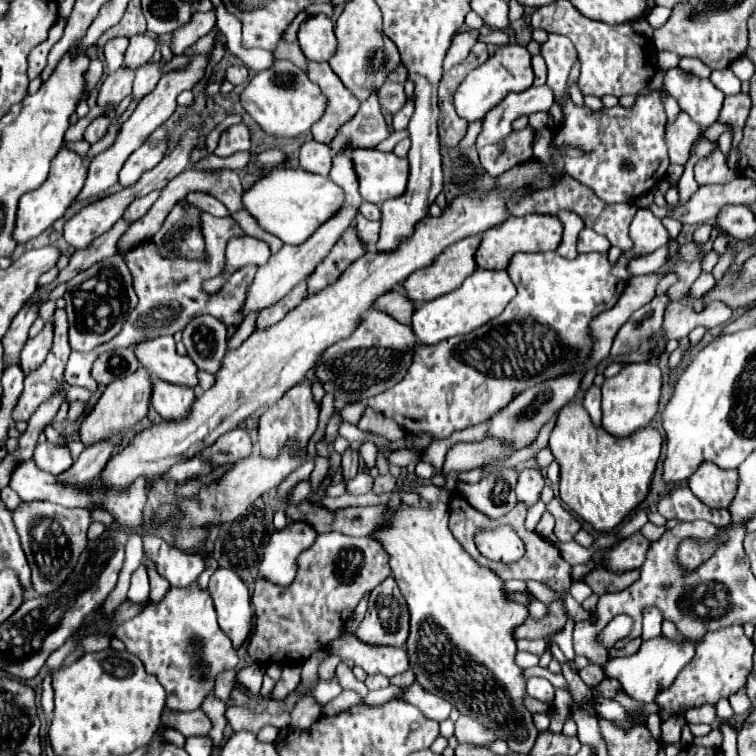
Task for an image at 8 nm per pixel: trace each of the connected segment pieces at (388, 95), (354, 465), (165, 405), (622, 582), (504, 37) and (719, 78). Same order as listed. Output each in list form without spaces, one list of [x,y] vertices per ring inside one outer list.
[[[387,80],[387,82],[379,88],[379,98],[381,98],[381,106],[383,106],[385,110],[389,110],[391,114],[399,112],[399,110],[403,108],[403,104],[407,102],[403,84],[391,82],[391,80]]]
[[[347,450],[347,452],[343,454],[341,470],[343,470],[343,482],[345,482],[345,484],[347,484],[351,478],[355,478],[355,474],[359,472],[359,454]]]
[[[153,378],[151,404],[165,420],[181,420],[189,414],[195,400],[193,388],[179,388],[179,384],[167,384],[165,380]]]
[[[591,568],[591,572],[583,578],[583,582],[593,590],[595,596],[603,596],[605,592],[619,592],[633,584],[639,576],[639,570],[629,570],[623,574],[613,574],[603,568]]]
[[[495,30],[488,35],[480,35],[479,42],[484,42],[486,44],[494,44],[497,46],[503,46],[509,43],[509,37],[506,32],[501,30]]]
[[[731,68],[725,70],[713,70],[711,72],[711,82],[723,90],[725,94],[739,94],[741,92],[741,82],[739,78],[731,72]]]

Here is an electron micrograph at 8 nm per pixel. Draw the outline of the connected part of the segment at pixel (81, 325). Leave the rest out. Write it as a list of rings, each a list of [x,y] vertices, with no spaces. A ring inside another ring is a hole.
[[[117,252],[115,256],[79,272],[67,282],[67,292],[63,298],[67,302],[65,310],[69,316],[71,350],[91,352],[99,344],[105,344],[107,340],[117,336],[123,328],[123,320],[127,320],[127,312],[137,304],[133,276],[125,264],[125,254]]]

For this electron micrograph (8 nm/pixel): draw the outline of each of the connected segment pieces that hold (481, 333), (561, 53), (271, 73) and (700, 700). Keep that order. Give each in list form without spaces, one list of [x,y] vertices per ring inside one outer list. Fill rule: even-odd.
[[[639,210],[635,214],[629,227],[629,236],[633,241],[633,250],[623,252],[615,264],[609,262],[609,258],[601,252],[579,254],[575,260],[567,260],[557,252],[515,254],[511,258],[507,272],[517,286],[517,296],[507,304],[505,312],[471,334],[453,336],[433,346],[419,344],[407,376],[387,392],[373,396],[369,400],[369,406],[385,418],[395,420],[403,430],[411,434],[425,432],[437,440],[447,438],[457,430],[489,420],[495,412],[507,406],[519,392],[535,384],[541,384],[543,380],[553,380],[553,376],[563,376],[567,372],[587,372],[587,362],[593,348],[589,328],[591,320],[617,304],[625,286],[633,278],[633,274],[629,272],[629,262],[633,258],[655,252],[669,240],[669,232],[661,224],[661,220],[655,218],[649,210]]]
[[[551,34],[545,44],[541,44],[541,56],[547,64],[547,86],[555,94],[555,102],[563,108],[563,120],[553,128],[555,136],[549,144],[559,158],[565,160],[565,171],[583,185],[591,188],[601,200],[607,203],[629,202],[643,192],[657,188],[667,174],[669,156],[667,144],[663,140],[663,130],[667,124],[663,100],[659,90],[649,94],[639,94],[631,108],[615,106],[603,108],[599,112],[587,106],[575,106],[565,90],[569,72],[577,62],[577,52],[571,40],[559,34]],[[567,148],[579,148],[583,154],[579,158],[569,158],[561,154]]]
[[[277,60],[273,68],[255,74],[255,78],[243,90],[241,102],[253,120],[265,130],[265,134],[275,138],[297,138],[323,116],[327,96],[323,96],[321,88],[313,84],[293,62]]]
[[[733,624],[731,628],[723,628],[717,632],[707,632],[701,644],[695,648],[695,656],[691,664],[679,672],[673,686],[663,690],[657,696],[657,704],[661,704],[663,714],[661,720],[669,718],[671,714],[683,714],[693,706],[703,704],[717,704],[721,698],[727,698],[739,692],[745,686],[745,680],[753,666],[753,642],[743,634],[741,624]]]

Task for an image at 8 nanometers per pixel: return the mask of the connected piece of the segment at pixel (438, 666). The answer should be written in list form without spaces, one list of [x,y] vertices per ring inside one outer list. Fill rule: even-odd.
[[[441,502],[433,504],[431,510],[397,504],[393,506],[391,516],[387,516],[385,526],[375,534],[375,538],[391,554],[393,576],[411,612],[411,628],[405,644],[409,668],[415,672],[415,680],[427,692],[443,696],[443,700],[451,702],[461,714],[483,724],[495,734],[495,738],[505,740],[511,752],[529,754],[537,738],[537,728],[533,724],[533,714],[523,704],[525,680],[523,668],[515,664],[517,644],[513,638],[513,630],[523,624],[529,612],[523,604],[507,600],[503,592],[503,580],[489,568],[479,566],[463,550],[463,546],[453,538],[447,520],[449,510]]]

